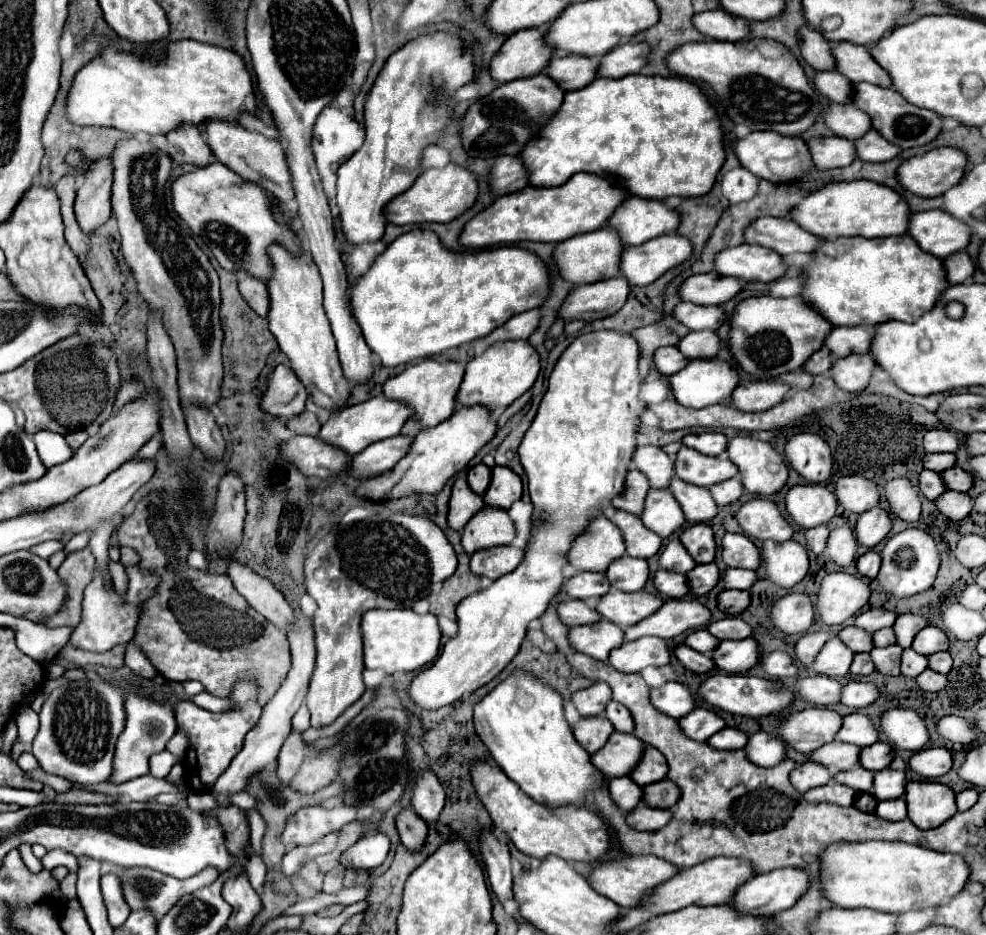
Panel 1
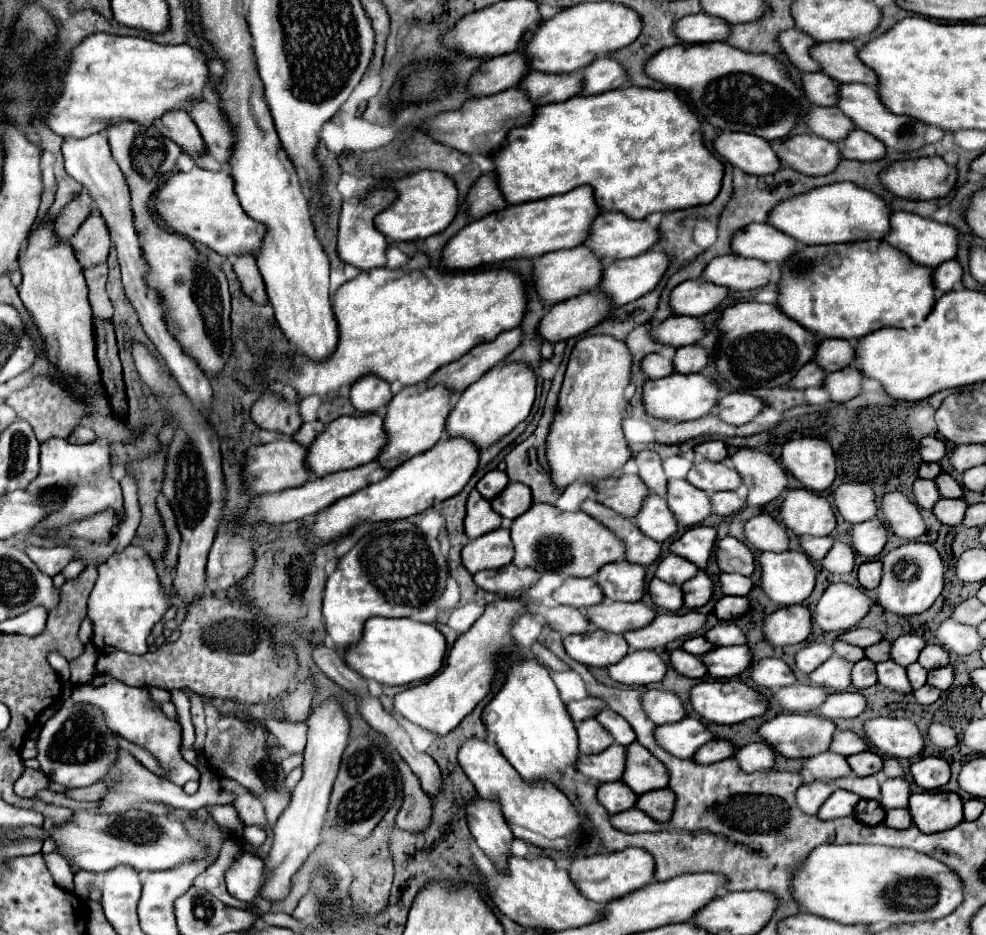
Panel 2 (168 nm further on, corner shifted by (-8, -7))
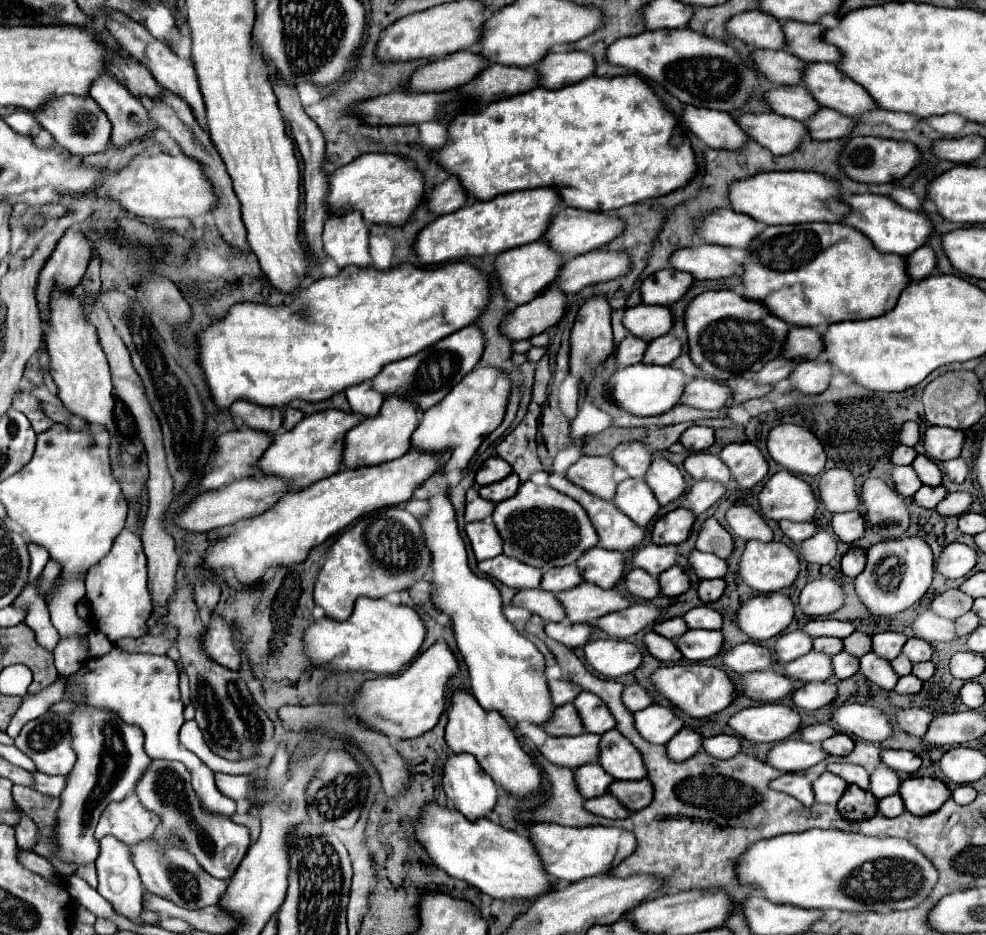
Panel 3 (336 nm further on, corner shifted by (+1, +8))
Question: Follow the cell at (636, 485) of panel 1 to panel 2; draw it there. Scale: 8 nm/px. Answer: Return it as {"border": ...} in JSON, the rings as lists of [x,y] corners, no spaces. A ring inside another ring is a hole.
{"border":[[[620,474],[612,486],[600,484],[594,486],[596,500],[604,506],[612,508],[614,512],[634,518],[634,514],[642,508],[642,500],[646,498],[648,490],[644,488],[642,480],[632,474]]]}

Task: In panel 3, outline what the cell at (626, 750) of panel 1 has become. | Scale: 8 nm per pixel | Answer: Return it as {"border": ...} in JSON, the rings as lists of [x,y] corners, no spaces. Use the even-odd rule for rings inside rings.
{"border":[[[583,733],[577,737],[549,737],[539,751],[555,765],[577,769],[599,759],[599,741],[601,735],[595,733]]]}

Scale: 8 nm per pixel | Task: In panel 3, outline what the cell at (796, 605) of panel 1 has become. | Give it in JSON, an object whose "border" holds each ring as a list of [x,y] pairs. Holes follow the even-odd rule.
{"border":[[[783,593],[751,597],[737,613],[737,625],[753,641],[765,641],[779,635],[793,621],[793,601]]]}

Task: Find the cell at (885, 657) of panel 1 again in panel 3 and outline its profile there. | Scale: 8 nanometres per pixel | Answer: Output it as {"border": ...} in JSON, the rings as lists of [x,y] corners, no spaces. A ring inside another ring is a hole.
{"border":[[[867,653],[867,655],[863,655],[861,659],[861,673],[869,679],[869,681],[873,681],[875,685],[879,685],[881,689],[893,689],[895,685],[897,685],[897,673],[893,671],[893,667],[891,667],[891,663],[889,661],[885,661],[883,657],[879,657],[877,653]]]}

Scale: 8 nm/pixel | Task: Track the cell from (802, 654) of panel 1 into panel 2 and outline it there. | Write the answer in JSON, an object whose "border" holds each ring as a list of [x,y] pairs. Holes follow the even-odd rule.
{"border":[[[808,644],[796,654],[796,668],[804,674],[814,672],[822,662],[826,662],[832,656],[832,646],[830,644]]]}

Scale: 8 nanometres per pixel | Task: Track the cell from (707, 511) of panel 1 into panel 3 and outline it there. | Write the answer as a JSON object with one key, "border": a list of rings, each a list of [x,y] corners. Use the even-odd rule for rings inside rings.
{"border":[[[659,457],[651,463],[651,467],[645,475],[645,481],[653,489],[657,501],[661,505],[669,505],[671,501],[679,499],[687,491],[687,483],[685,483],[685,477],[679,471],[679,467],[669,463],[663,457]]]}

